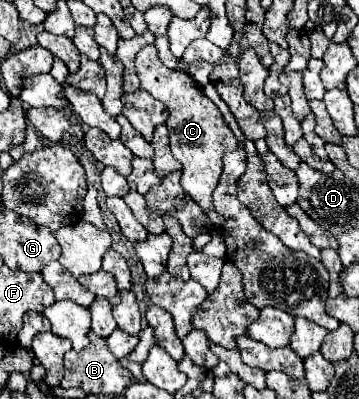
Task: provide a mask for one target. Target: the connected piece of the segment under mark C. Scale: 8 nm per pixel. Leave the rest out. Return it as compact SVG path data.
M137 66L137 76L141 80L141 88L147 90L153 98L161 100L169 110L167 128L171 134L171 152L183 164L183 170L181 170L183 190L203 210L207 210L207 216L213 220L215 226L223 226L225 218L219 216L217 212L211 212L213 210L211 192L215 190L215 184L219 182L223 156L237 148L235 136L225 126L223 116L219 114L217 106L203 94L199 84L189 74L179 72L179 70L169 70L165 66L145 68L145 70L141 66Z

